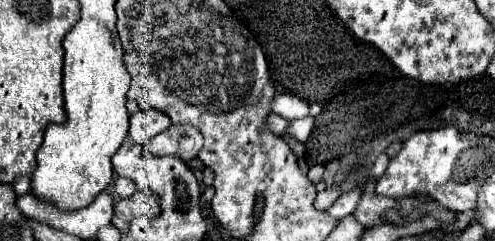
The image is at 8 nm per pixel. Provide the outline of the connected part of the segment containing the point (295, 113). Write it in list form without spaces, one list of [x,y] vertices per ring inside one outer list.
[[[276,94],[272,100],[274,100],[272,112],[286,120],[308,116],[308,104],[300,98],[296,98],[294,94]]]

